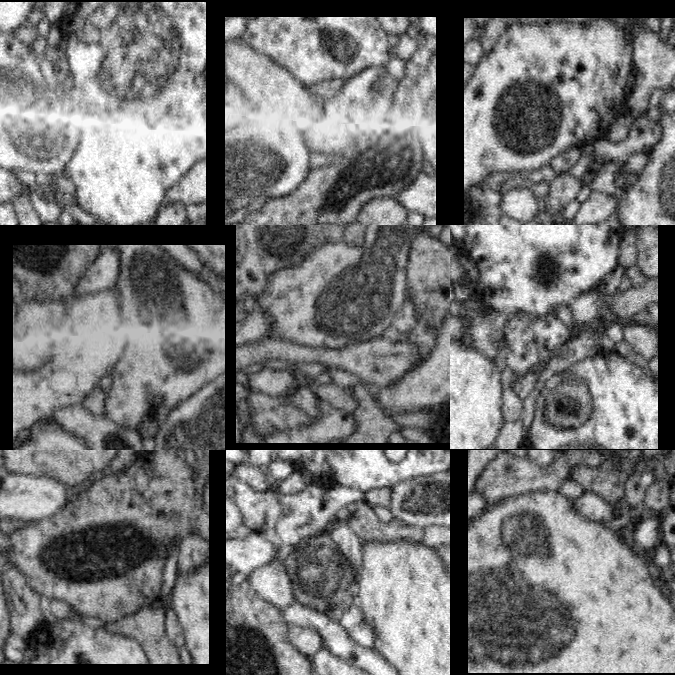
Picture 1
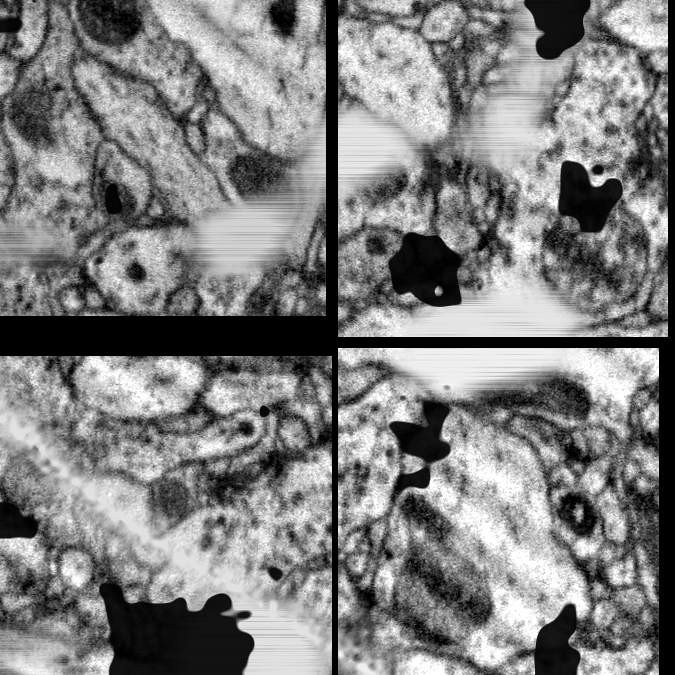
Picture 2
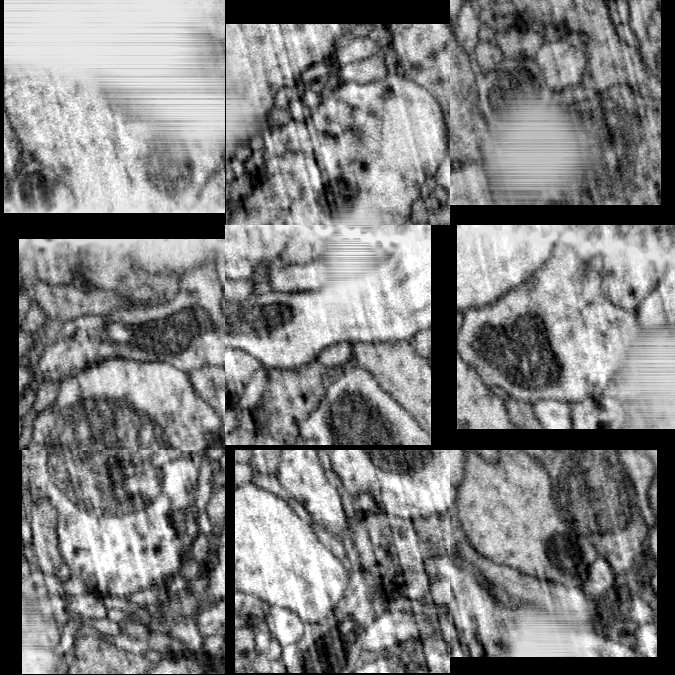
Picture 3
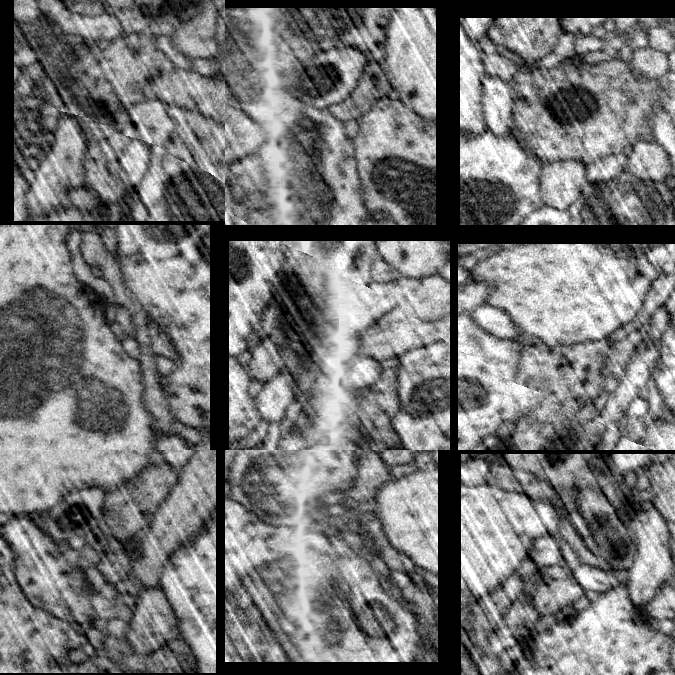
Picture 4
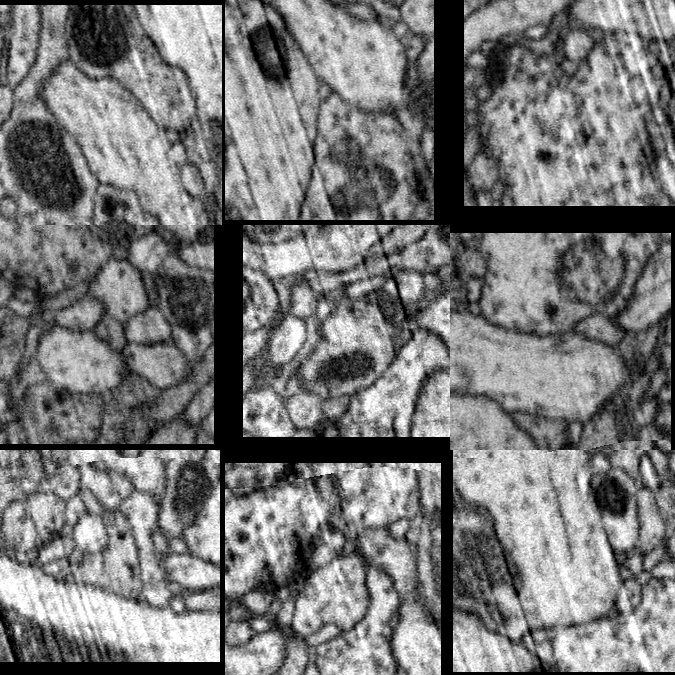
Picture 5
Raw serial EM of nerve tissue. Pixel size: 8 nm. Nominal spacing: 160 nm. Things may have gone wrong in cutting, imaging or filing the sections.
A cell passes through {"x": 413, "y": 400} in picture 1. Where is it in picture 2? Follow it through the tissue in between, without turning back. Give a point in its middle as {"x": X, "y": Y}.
{"x": 242, "y": 545}

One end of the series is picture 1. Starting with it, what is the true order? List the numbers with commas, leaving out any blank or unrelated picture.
1, 4, 3, 2, 5

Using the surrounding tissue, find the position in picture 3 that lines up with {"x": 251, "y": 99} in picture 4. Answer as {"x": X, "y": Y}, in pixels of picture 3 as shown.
{"x": 485, "y": 130}

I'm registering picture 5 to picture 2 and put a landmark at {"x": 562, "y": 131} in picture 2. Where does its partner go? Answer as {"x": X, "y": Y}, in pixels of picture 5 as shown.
{"x": 573, "y": 119}

